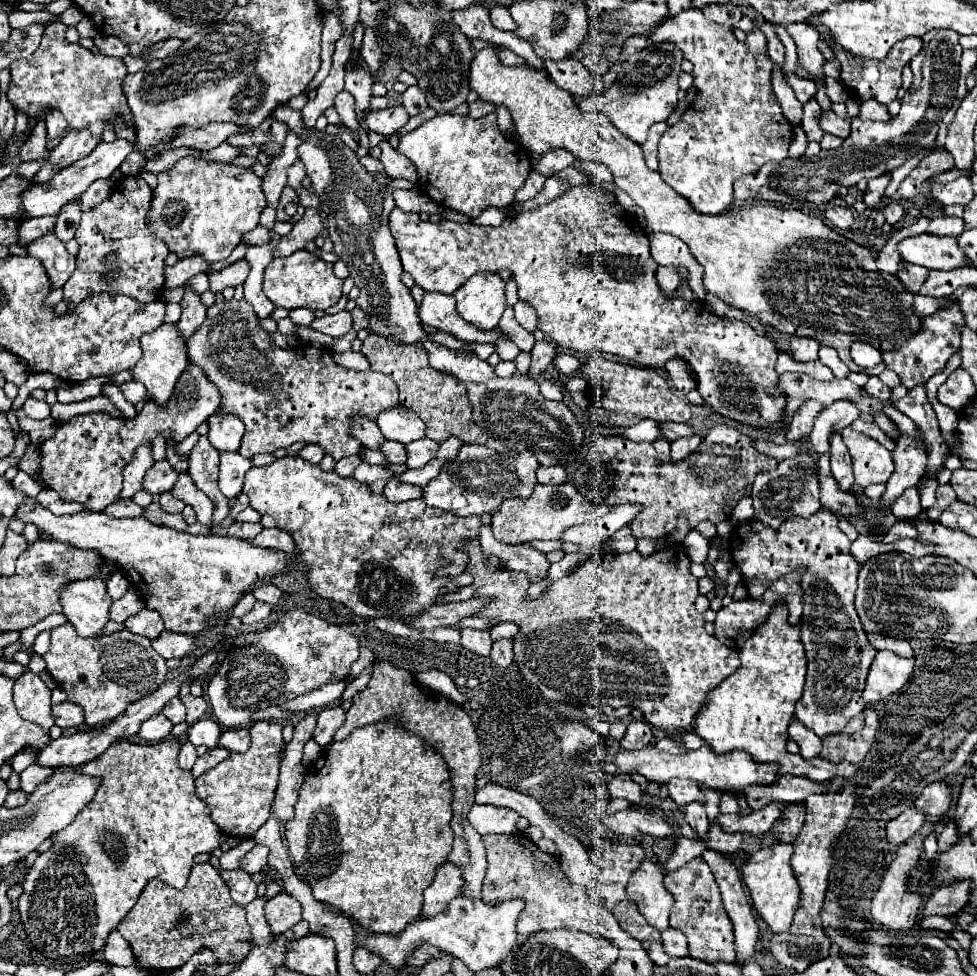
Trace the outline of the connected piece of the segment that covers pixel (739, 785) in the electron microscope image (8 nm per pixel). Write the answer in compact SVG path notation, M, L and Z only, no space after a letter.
M702 745L696 751L686 751L684 755L672 755L666 751L658 751L654 747L646 747L640 751L622 751L616 757L616 765L622 773L632 773L638 771L642 773L648 781L658 781L658 783L668 783L674 777L682 779L692 779L692 781L702 781L714 791L730 791L730 789L744 789L748 785L758 785L758 783L774 783L774 777L778 775L778 769L770 763L756 763L748 753L744 751L732 751L728 755L716 755L708 745Z

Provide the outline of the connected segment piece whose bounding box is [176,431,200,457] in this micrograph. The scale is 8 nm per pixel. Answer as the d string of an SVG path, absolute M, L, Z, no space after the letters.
M194 431L192 435L188 435L180 445L176 445L176 453L178 453L178 455L182 455L182 457L188 457L188 455L190 455L190 451L192 451L192 447L196 445L198 437L200 437L200 435L198 435L196 431Z

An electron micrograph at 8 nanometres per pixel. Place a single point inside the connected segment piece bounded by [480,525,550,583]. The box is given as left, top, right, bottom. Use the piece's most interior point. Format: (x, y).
(525, 558)

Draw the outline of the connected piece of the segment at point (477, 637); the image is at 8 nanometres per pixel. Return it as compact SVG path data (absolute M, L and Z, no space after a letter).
M462 629L460 635L462 635L462 645L466 649L470 649L472 653L478 653L478 655L490 655L492 639L490 639L490 633L488 631Z

